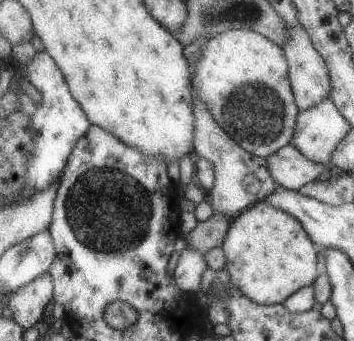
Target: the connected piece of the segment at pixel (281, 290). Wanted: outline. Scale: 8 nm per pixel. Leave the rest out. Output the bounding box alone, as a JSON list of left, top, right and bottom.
[221,200,324,306]

